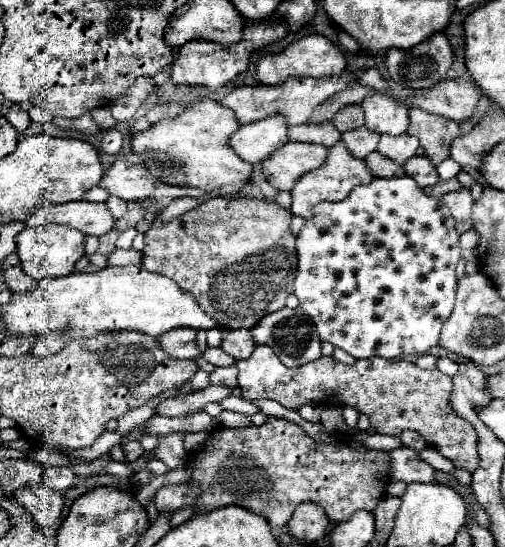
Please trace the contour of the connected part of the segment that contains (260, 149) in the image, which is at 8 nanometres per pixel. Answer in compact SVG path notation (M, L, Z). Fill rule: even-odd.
M271 116L265 118L263 122L251 122L247 126L239 126L239 130L231 136L229 146L243 160L257 164L285 142L287 142L285 118Z

